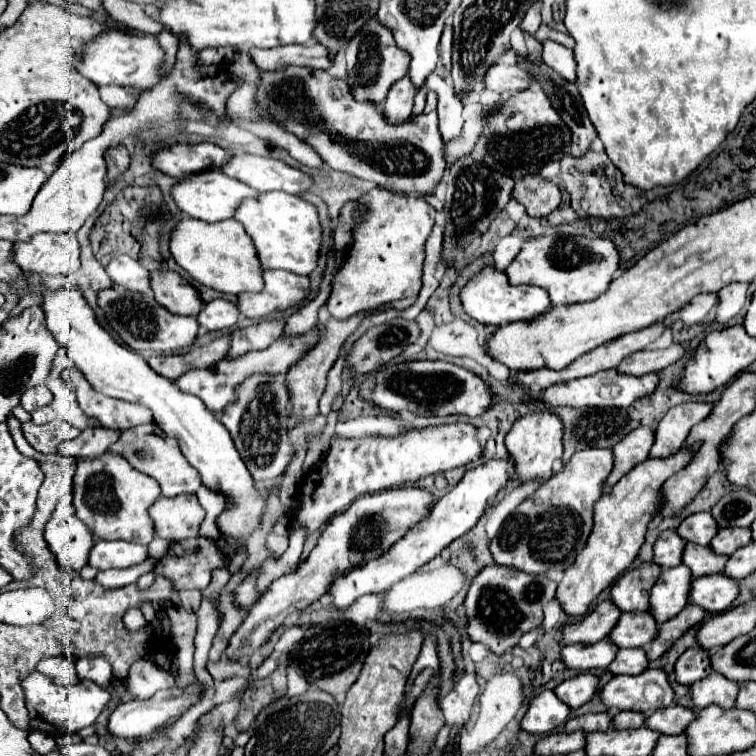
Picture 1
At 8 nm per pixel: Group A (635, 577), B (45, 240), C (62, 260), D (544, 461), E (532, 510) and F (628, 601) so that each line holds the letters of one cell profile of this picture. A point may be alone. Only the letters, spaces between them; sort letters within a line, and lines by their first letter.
A F
B C
D
E

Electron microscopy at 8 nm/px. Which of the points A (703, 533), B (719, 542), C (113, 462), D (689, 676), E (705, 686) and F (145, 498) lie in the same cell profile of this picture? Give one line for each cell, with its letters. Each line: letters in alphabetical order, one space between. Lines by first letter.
A
B
C F
D
E

